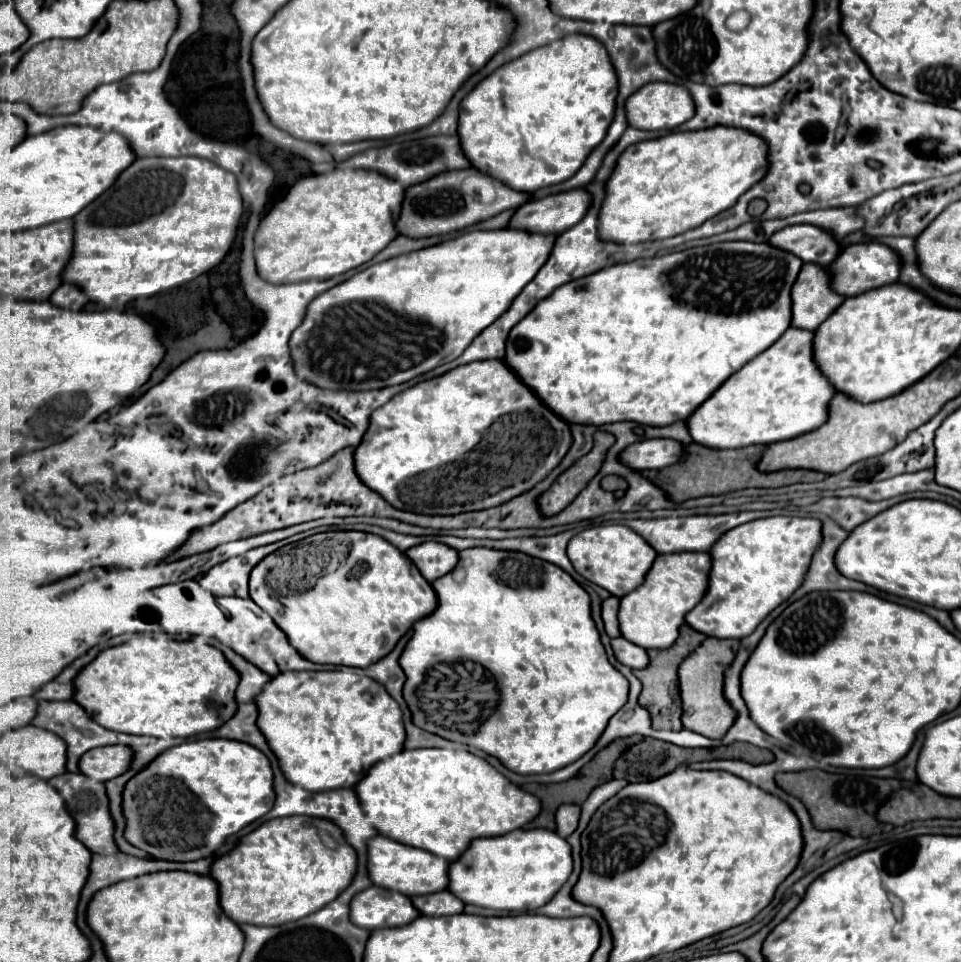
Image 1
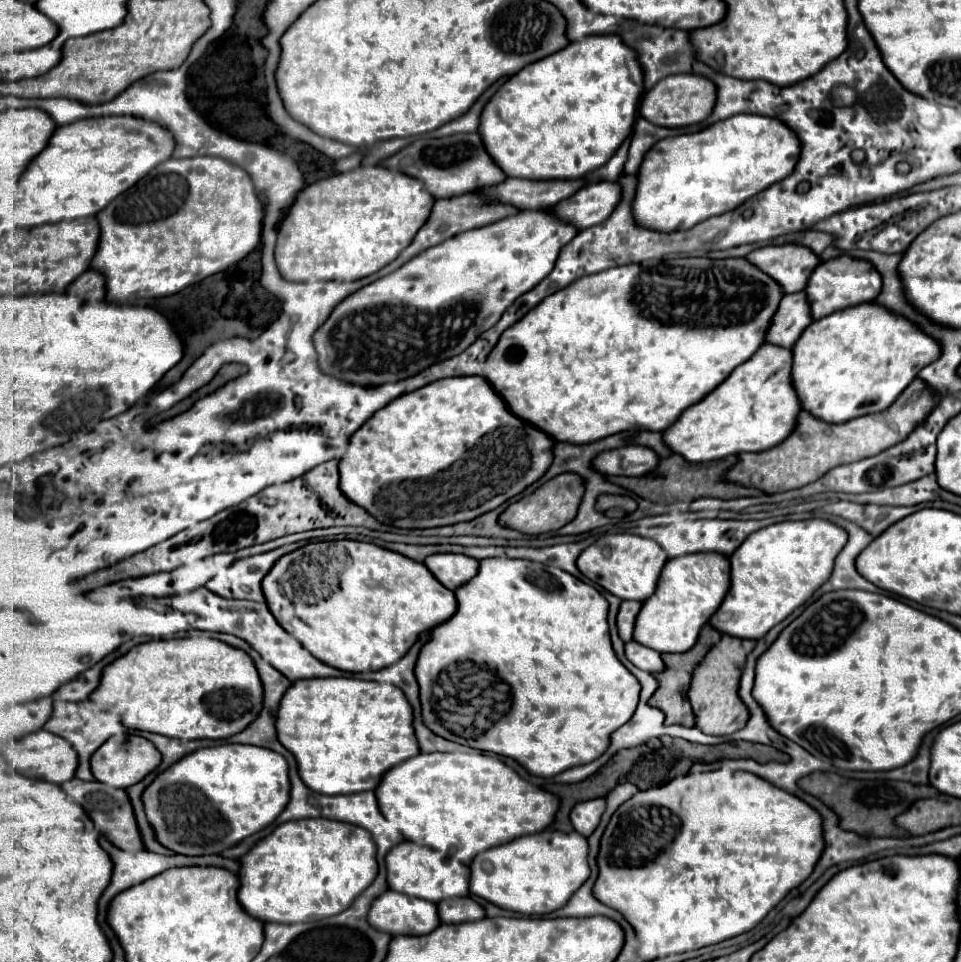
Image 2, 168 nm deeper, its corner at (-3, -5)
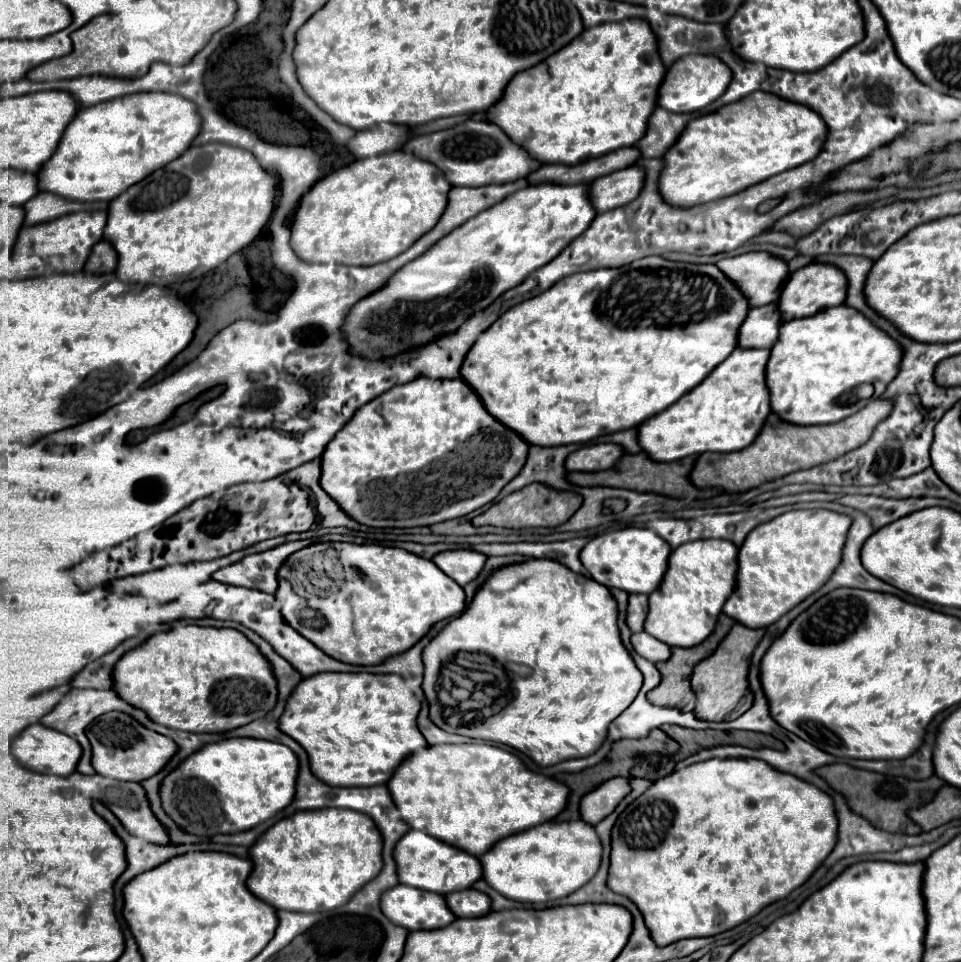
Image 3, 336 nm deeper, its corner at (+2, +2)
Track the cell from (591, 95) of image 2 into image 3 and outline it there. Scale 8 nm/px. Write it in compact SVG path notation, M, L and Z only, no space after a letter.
M628 18L622 22L606 22L586 28L580 38L572 40L560 52L548 56L538 66L516 74L500 102L488 110L488 120L504 128L516 144L524 146L532 158L538 158L544 164L580 164L588 158L634 146L644 136L648 116L658 104L656 96L664 74L666 66L658 54L656 34L648 28L648 20Z

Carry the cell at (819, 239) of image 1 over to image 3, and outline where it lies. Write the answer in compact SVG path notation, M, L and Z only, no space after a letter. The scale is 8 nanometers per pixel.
M748 252L742 256L724 258L716 266L724 272L724 276L730 276L730 280L740 288L740 292L744 292L744 296L748 296L748 300L752 300L752 308L758 308L758 306L764 306L764 304L776 300L780 296L782 284L788 280L786 262L780 258L774 258L766 252Z

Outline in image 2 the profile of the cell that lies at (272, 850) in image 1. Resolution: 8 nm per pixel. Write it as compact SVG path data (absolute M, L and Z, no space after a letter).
M299 819L279 825L239 861L239 905L263 923L301 923L337 915L377 875L375 843L369 831L331 819Z

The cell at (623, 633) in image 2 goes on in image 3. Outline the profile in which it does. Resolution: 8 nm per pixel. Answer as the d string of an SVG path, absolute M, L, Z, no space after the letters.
M630 594L626 624L630 626L632 632L644 630L646 614L648 614L648 596L646 594Z

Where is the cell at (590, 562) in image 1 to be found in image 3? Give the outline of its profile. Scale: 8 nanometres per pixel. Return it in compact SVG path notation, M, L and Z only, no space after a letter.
M626 527L592 538L580 552L580 560L590 576L608 588L652 594L664 578L670 552L672 548L650 528Z

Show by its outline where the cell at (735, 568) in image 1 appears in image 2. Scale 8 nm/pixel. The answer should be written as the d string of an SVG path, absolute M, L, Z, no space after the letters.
M807 519L807 521L781 521L763 527L735 549L729 557L731 563L731 587L719 607L709 619L711 627L719 633L741 637L741 639L761 639L771 627L789 617L799 605L803 605L831 575L833 561L841 547L847 543L847 533L827 519Z

